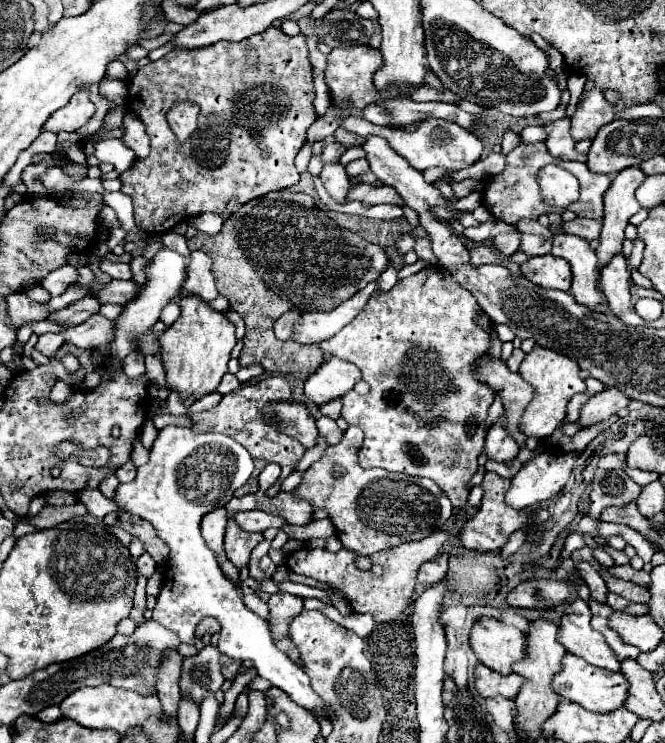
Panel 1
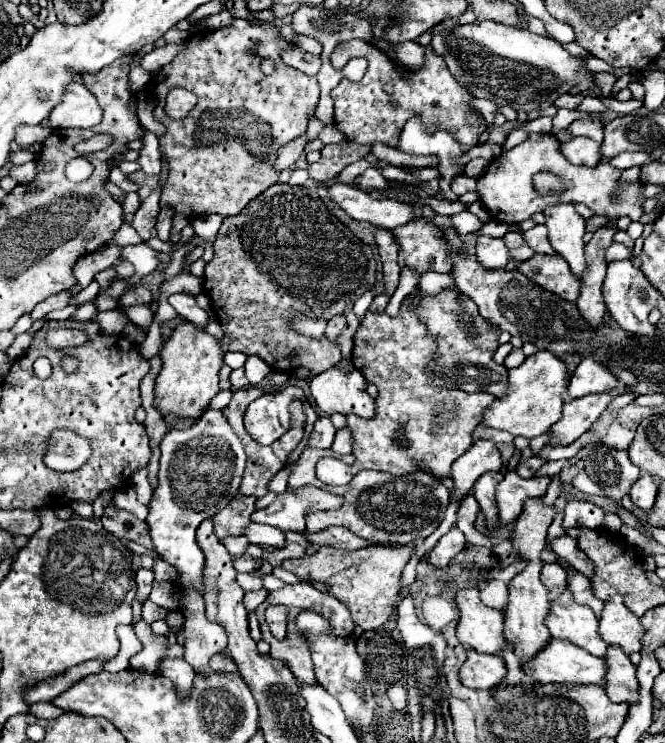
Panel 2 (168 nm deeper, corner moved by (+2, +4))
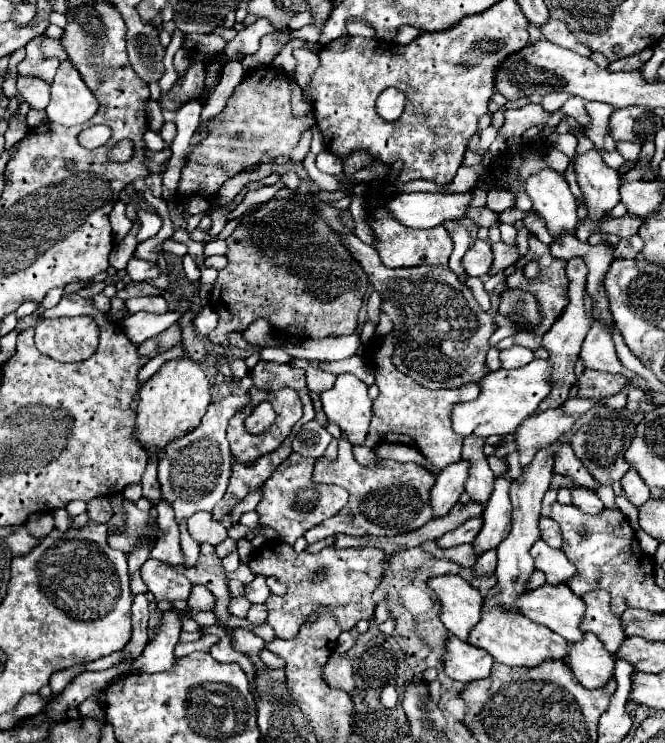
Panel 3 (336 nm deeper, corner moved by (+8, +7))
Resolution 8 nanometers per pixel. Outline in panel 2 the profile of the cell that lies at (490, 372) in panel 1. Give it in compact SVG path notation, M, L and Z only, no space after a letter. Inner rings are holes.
M443 291L437 297L423 297L421 301L421 319L429 325L429 333L437 339L437 363L435 375L437 385L463 389L467 393L485 391L495 397L503 397L507 393L507 369L493 361L493 353L499 347L497 331L485 321L477 305L471 299L457 301L457 291Z

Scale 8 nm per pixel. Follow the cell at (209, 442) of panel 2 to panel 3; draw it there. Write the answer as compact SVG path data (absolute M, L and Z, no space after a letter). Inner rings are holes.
M249 376L241 378L235 386L233 394L223 398L217 404L209 404L207 414L201 420L201 426L189 432L187 436L171 442L165 450L165 456L159 458L159 482L161 482L161 496L173 504L175 518L189 518L199 510L211 512L213 506L223 498L229 476L231 476L231 450L225 438L227 424L233 414L249 404L249 390L253 382Z

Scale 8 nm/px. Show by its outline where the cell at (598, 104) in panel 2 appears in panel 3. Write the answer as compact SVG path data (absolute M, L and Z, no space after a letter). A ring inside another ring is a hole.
M551 92L551 94L545 94L545 96L541 98L541 106L543 106L547 112L557 112L557 110L565 104L567 98L569 98L567 92Z

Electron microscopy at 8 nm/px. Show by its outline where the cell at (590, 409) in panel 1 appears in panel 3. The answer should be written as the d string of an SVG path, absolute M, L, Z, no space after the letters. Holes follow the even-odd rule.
M561 408L527 418L527 422L523 422L523 426L519 426L519 430L515 432L521 466L527 466L539 448L557 442L567 430L571 430L575 420L577 416L563 414Z

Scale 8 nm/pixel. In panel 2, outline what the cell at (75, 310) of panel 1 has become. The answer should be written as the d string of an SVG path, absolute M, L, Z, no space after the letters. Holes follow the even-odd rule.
M119 279L119 281L115 281L109 289L105 289L105 291L101 291L97 297L95 297L95 307L97 307L97 311L109 311L109 309L115 309L117 305L119 305L119 297L129 289L131 285L129 283L125 283L123 279Z

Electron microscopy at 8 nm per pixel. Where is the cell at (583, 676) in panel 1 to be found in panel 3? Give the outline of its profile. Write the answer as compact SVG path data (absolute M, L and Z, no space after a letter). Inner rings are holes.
M485 596L483 598L483 618L479 620L479 626L471 630L471 638L467 638L469 644L487 650L497 662L503 662L507 666L539 666L545 660L557 660L567 656L567 640L555 634L553 630L547 630L547 626L535 624L523 614L507 614L495 598Z

